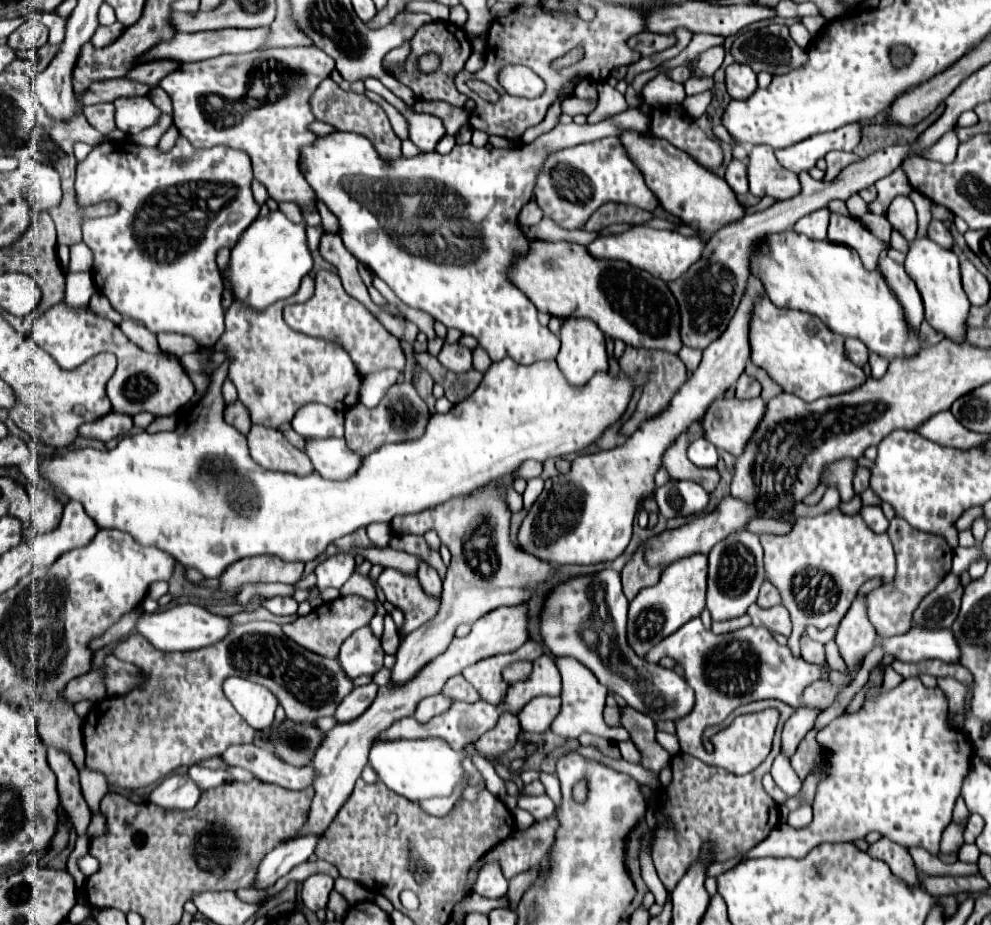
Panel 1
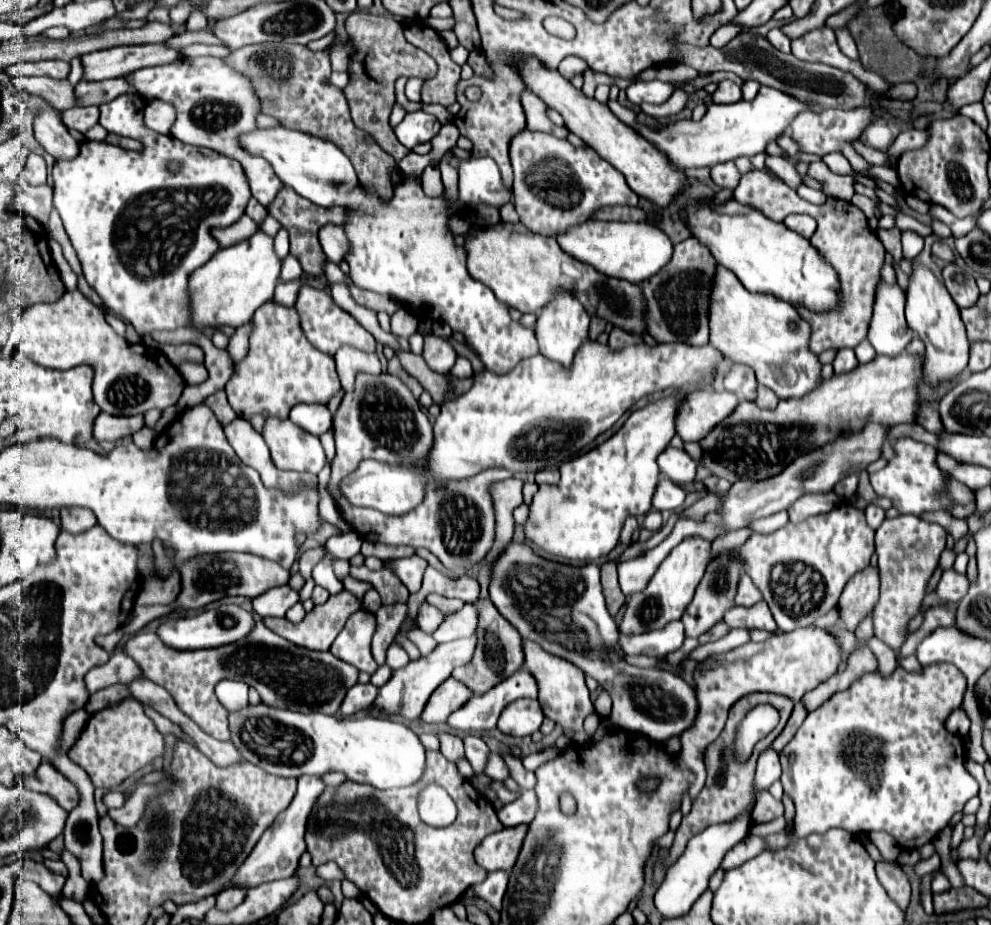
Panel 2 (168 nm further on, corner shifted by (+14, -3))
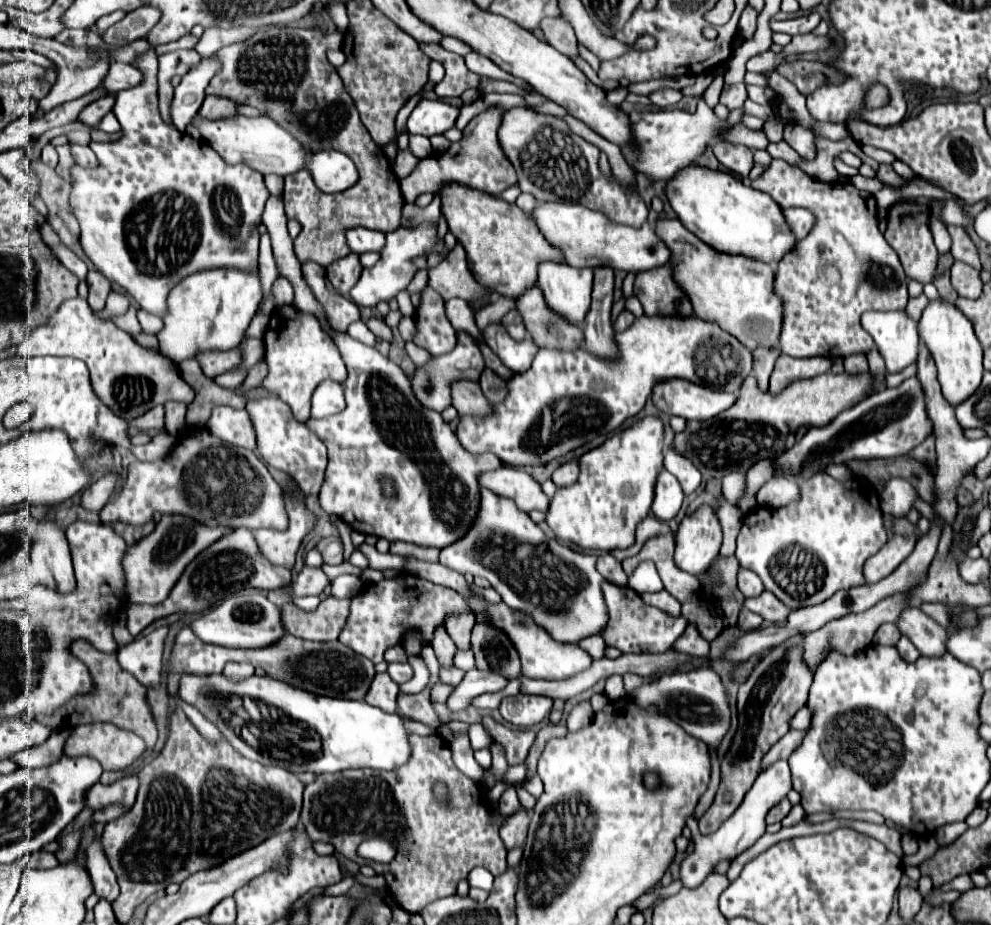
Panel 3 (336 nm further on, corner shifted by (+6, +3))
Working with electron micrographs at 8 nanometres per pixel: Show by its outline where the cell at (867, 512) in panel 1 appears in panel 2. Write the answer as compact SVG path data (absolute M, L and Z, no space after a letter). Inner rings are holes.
M869 505L869 507L865 509L865 519L867 519L867 525L869 525L869 527L875 531L875 529L879 529L879 525L883 523L885 513L883 513L883 509L881 509L881 507Z

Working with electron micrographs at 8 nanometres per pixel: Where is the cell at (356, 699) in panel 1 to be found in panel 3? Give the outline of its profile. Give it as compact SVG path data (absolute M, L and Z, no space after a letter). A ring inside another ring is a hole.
M377 673L365 701L369 705L375 705L387 713L395 713L395 699L399 693L399 685L389 677L389 673Z

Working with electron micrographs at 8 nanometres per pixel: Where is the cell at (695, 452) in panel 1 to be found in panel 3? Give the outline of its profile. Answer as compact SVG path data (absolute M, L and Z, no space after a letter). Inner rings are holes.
M669 449L665 453L665 461L663 461L663 467L677 477L677 481L681 483L681 489L685 495L697 491L697 487L701 485L701 473L697 471L697 467L685 459L685 457L679 457L679 453L675 453L673 449Z

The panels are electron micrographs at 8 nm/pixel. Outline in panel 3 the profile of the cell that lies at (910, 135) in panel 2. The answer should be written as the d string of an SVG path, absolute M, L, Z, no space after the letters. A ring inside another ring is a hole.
M864 145L861 148L862 148L862 151L867 156L873 158L880 164L885 163L885 164L891 165L896 160L895 157L891 155L891 153L885 150L874 148L873 146L870 146L870 145Z

